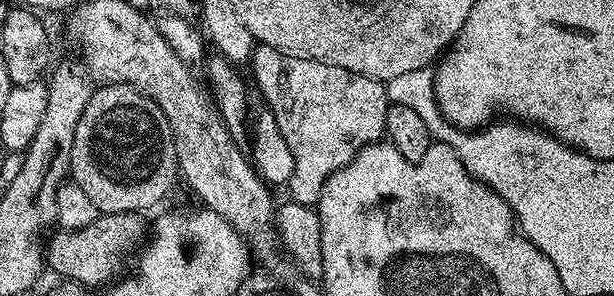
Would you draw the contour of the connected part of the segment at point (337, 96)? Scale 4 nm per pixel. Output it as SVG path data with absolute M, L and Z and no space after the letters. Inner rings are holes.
M258 44L254 48L251 58L251 66L253 65L253 81L258 85L259 95L269 105L270 111L275 115L275 123L279 123L279 131L283 131L283 139L287 139L287 147L291 147L291 155L293 156L293 170L287 182L288 196L292 200L297 201L300 205L310 207L316 206L317 200L321 197L323 187L327 183L327 179L335 171L339 171L347 163L351 163L351 159L357 154L364 145L372 145L374 141L382 140L385 137L385 120L387 119L387 111L390 107L390 99L382 82L371 79L367 75L359 75L355 71L347 71L338 65L328 65L326 61L316 61L315 59L303 59L295 55L287 55L281 49L272 49L270 45Z

